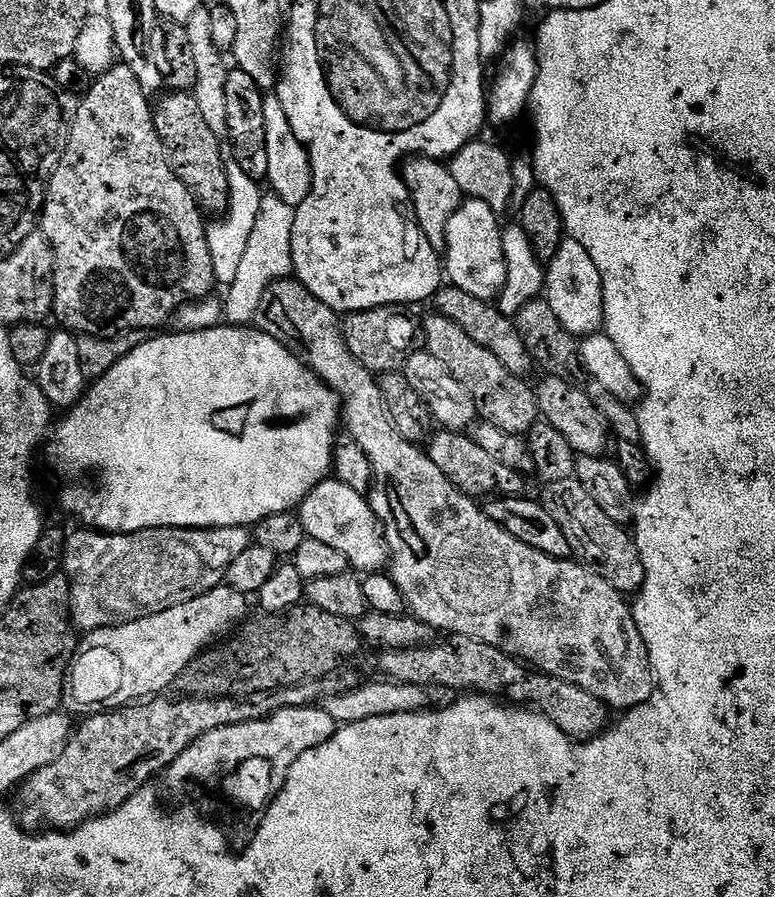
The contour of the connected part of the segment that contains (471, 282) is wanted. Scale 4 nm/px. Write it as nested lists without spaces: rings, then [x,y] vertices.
[[[470,198],[445,223],[449,242],[458,248],[457,254],[451,260],[449,258],[446,264],[449,281],[453,287],[480,299],[491,297],[495,289],[495,292],[501,289],[508,271],[494,266],[494,236],[504,234],[504,226],[496,212],[497,209],[486,201]]]

